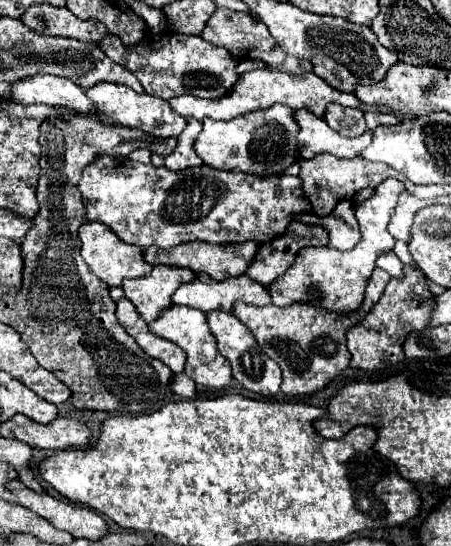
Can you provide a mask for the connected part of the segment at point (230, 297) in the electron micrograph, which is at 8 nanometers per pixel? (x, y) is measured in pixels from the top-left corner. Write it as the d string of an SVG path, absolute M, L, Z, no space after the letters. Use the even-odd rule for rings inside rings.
M199 273L195 281L181 285L173 295L175 305L187 305L205 313L215 309L231 313L237 301L253 305L271 303L267 287L257 283L255 279L249 279L249 275L215 281L209 279L209 275Z

